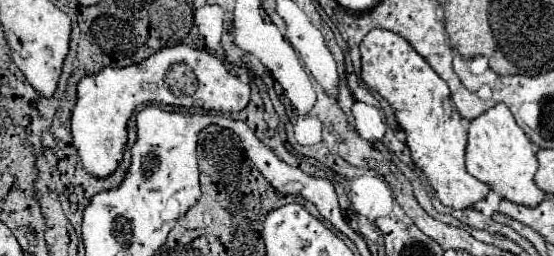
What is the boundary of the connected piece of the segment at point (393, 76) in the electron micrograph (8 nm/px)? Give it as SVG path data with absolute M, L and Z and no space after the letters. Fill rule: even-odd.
M372 29L360 43L360 55L362 81L392 105L396 121L406 133L412 161L426 175L436 197L454 209L466 209L478 199L484 199L490 187L466 171L466 129L462 127L462 117L456 111L446 81L440 79L404 37L388 29Z

